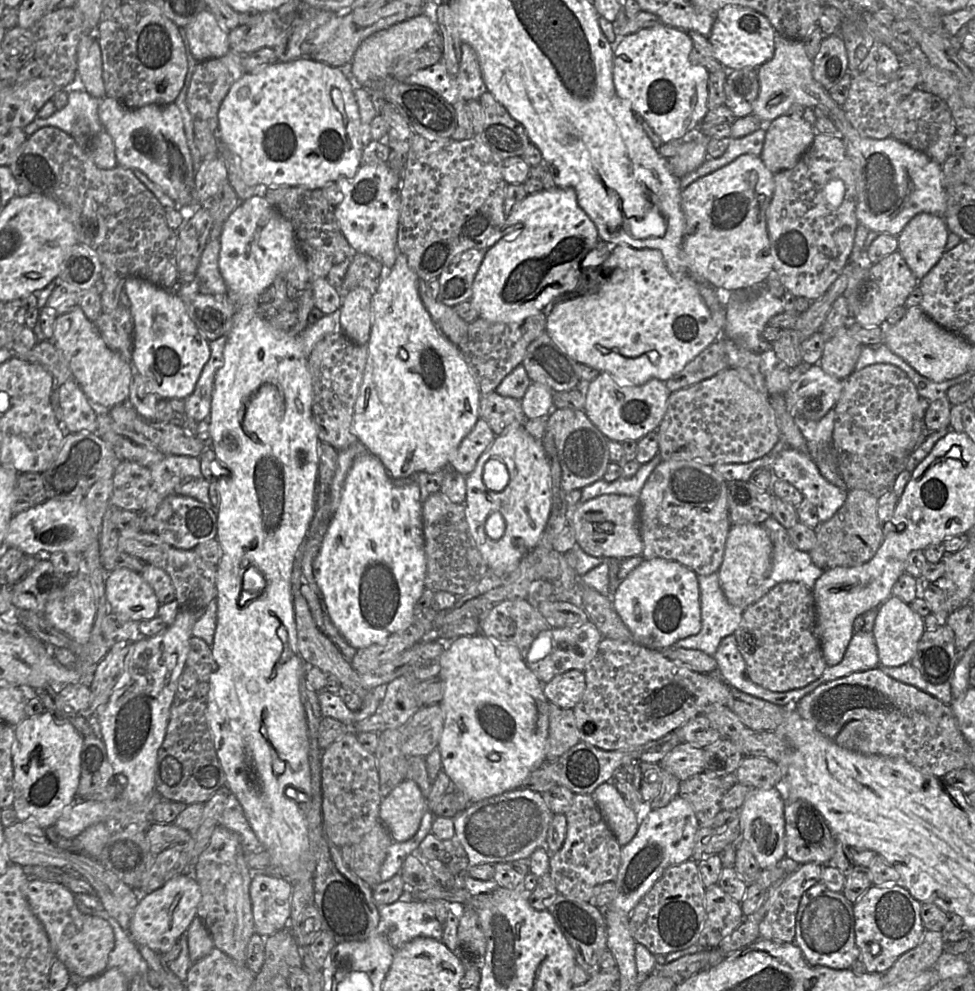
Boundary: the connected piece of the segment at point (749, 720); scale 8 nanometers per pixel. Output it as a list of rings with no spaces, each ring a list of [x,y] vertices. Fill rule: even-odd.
[[[731,689],[728,706],[743,724],[754,731],[775,731],[784,721],[784,708]]]

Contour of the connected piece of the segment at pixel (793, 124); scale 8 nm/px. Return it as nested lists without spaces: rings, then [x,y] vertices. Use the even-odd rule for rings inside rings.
[[[781,115],[769,123],[759,157],[774,174],[790,169],[810,147],[815,135],[814,127],[803,117]]]

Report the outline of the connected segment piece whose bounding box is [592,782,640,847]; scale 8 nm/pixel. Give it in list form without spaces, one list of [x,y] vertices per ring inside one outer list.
[[[613,782],[599,785],[592,797],[620,846],[627,845],[638,831],[638,814],[627,804]]]

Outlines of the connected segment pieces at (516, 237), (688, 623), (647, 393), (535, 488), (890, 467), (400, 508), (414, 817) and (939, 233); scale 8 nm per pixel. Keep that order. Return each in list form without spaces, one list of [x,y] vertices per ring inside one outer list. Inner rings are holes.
[[[556,188],[553,191],[542,190],[535,194],[528,194],[519,204],[517,204],[509,215],[505,218],[504,236],[499,239],[492,247],[486,250],[485,256],[479,266],[472,284],[471,305],[477,310],[479,318],[494,323],[515,323],[523,319],[542,312],[557,297],[573,292],[579,284],[581,275],[581,262],[585,255],[591,251],[599,242],[599,234],[595,224],[580,207],[577,195],[573,188]]]
[[[664,558],[644,560],[620,583],[611,600],[633,640],[650,649],[671,647],[680,639],[698,634],[702,628],[698,575],[677,561]]]
[[[600,373],[586,388],[584,412],[609,440],[619,443],[625,440],[639,441],[648,433],[657,430],[666,413],[670,394],[665,382],[658,379],[634,386],[621,382],[608,373]]]
[[[516,427],[495,436],[491,446],[479,457],[474,470],[466,476],[466,494],[464,501],[465,517],[472,539],[481,553],[488,569],[494,572],[511,572],[515,570],[520,561],[539,544],[551,512],[550,465],[542,440],[536,440],[524,430]],[[488,460],[501,461],[507,468],[509,482],[500,492],[493,492],[483,483],[484,466]],[[494,512],[499,512],[505,521],[505,532],[498,540],[488,537],[485,532],[485,522]]]
[[[886,363],[873,364],[859,371],[854,371],[851,375],[842,380],[842,385],[843,388],[840,399],[834,407],[835,419],[832,435],[832,448],[836,454],[836,466],[838,466],[838,472],[845,482],[847,490],[865,490],[879,498],[883,493],[892,491],[897,476],[906,469],[906,462],[911,454],[912,428],[916,417],[916,406],[919,403],[920,395],[914,383],[903,370]]]
[[[362,453],[357,456],[346,475],[339,506],[330,520],[329,527],[321,543],[320,550],[313,560],[312,566],[314,578],[324,596],[327,614],[342,637],[349,645],[357,650],[368,647],[372,644],[384,642],[392,634],[408,628],[415,618],[415,603],[425,589],[427,565],[423,534],[422,503],[420,488],[416,482],[412,481],[412,479],[394,480],[388,474],[380,459],[371,453]]]
[[[405,779],[389,795],[382,798],[379,820],[389,831],[395,842],[412,838],[426,811],[426,799],[418,785]]]
[[[922,212],[914,216],[897,236],[898,251],[918,280],[943,256],[948,234],[944,217]]]

